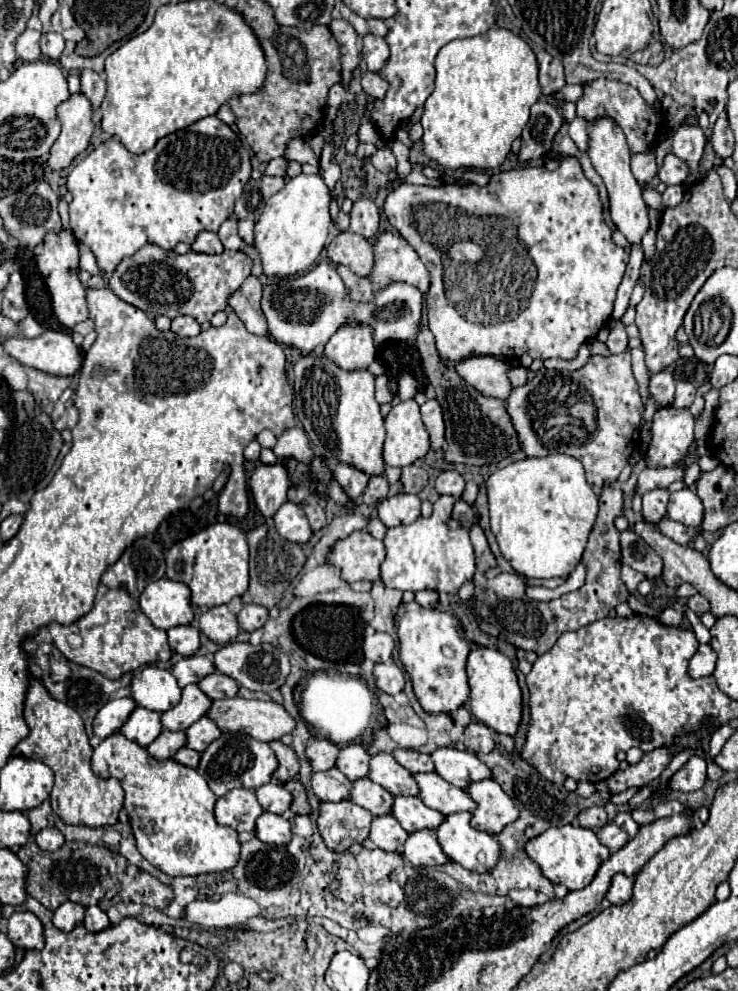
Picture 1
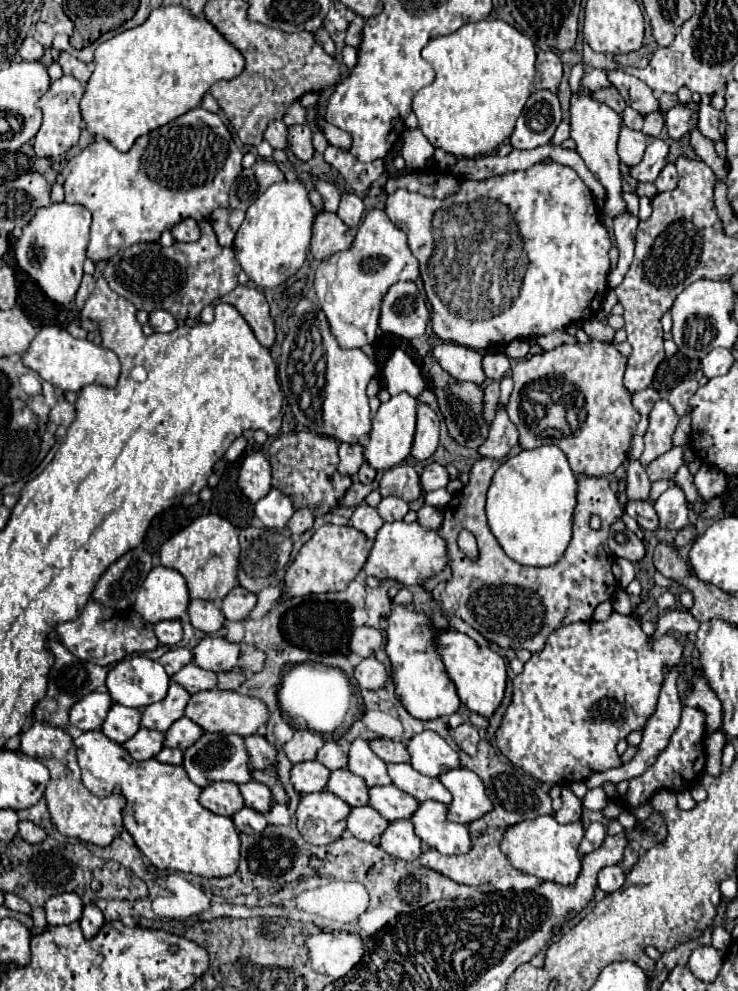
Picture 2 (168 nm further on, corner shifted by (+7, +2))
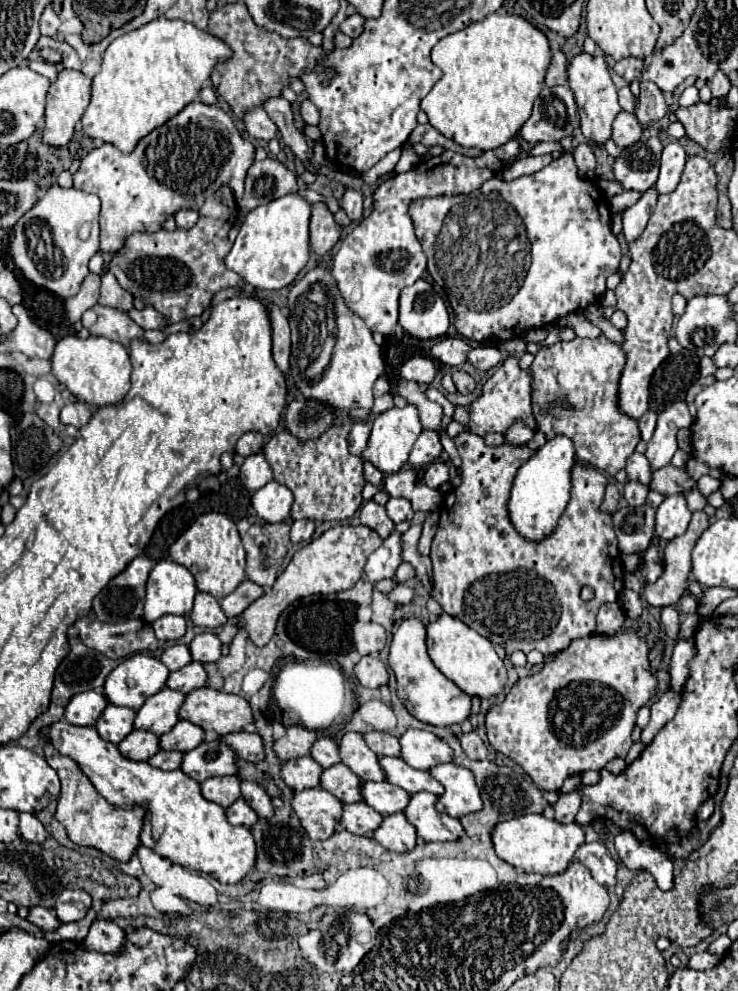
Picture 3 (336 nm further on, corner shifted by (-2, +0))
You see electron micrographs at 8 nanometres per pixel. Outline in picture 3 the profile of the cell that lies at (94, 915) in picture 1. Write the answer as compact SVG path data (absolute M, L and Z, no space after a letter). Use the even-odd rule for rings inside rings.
M96 918L90 926L88 936L84 938L82 946L86 950L94 950L94 952L118 952L124 944L124 930L112 922L112 920L100 920Z

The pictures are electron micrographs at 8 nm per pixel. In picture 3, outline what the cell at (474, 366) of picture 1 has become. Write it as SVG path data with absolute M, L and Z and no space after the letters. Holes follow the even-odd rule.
M442 338L432 346L432 356L446 366L460 366L466 362L466 354L470 352L470 344L462 338Z

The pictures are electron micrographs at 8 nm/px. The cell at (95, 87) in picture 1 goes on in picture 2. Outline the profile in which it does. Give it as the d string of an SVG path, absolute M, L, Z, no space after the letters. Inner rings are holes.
M61 52L57 62L59 62L59 66L63 68L63 74L75 76L83 86L87 84L89 76L91 76L91 70L87 68L87 64L83 64L81 60L77 60L75 56L71 56L71 54L67 54L67 52Z

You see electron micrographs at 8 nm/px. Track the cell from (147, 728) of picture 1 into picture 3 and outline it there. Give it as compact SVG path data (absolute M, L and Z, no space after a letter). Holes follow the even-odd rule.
M108 704L96 722L96 730L104 740L118 744L134 730L134 718L136 718L136 712L132 708Z

